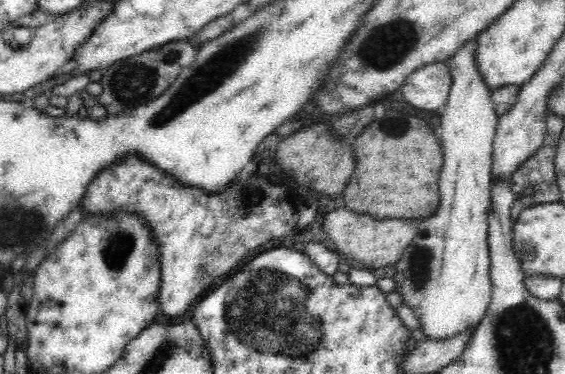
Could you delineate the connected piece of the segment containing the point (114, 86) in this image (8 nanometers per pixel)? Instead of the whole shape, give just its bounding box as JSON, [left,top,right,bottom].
[96,40,197,115]

